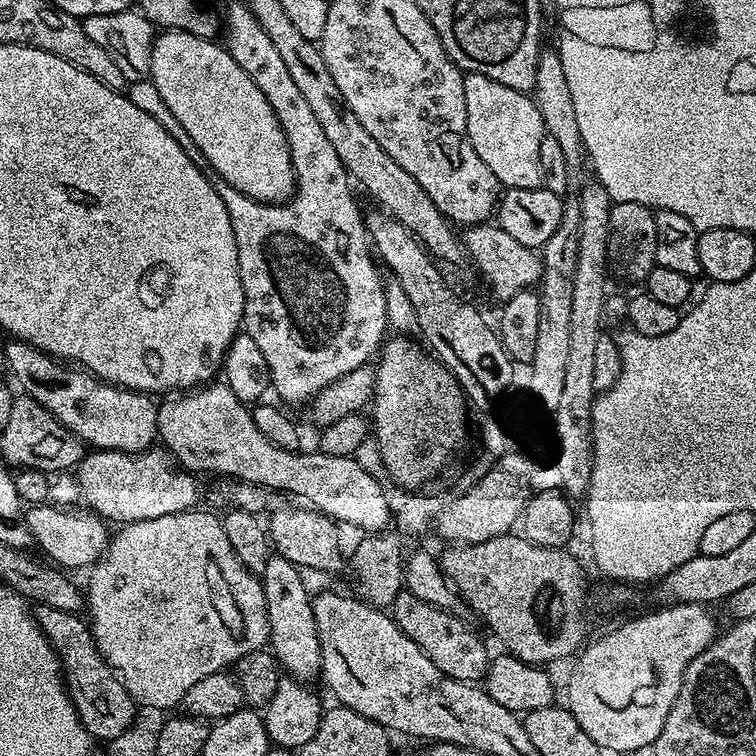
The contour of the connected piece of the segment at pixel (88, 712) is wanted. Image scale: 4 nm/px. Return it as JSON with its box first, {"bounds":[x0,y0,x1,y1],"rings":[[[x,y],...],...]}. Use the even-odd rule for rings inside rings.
{"bounds":[34,605,136,742],"rings":[[[37,605],[34,610],[37,624],[44,636],[51,643],[56,655],[60,657],[65,687],[75,706],[76,713],[84,728],[93,739],[109,742],[116,739],[116,732],[126,731],[124,724],[132,725],[128,716],[135,717],[136,704],[128,704],[133,699],[126,690],[119,676],[112,680],[116,672],[104,660],[92,638],[91,627],[77,613],[66,612],[44,605]]]}

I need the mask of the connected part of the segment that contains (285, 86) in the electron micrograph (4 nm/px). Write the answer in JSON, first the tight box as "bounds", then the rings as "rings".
{"bounds":[126,2,390,405],"rings":[[[242,2],[230,5],[228,13],[223,13],[222,36],[228,39],[226,47],[229,54],[239,59],[242,70],[246,70],[246,74],[250,74],[253,82],[260,86],[262,94],[266,94],[274,114],[280,117],[289,144],[296,144],[296,152],[316,152],[316,180],[295,184],[291,199],[284,203],[262,204],[230,186],[230,182],[226,182],[226,178],[220,177],[218,170],[206,162],[202,150],[198,150],[190,135],[182,130],[182,122],[170,114],[151,79],[131,81],[127,85],[126,95],[134,106],[138,106],[138,110],[150,114],[150,118],[154,118],[154,122],[158,122],[158,126],[162,126],[162,130],[166,130],[166,134],[170,134],[170,138],[174,138],[174,142],[190,154],[194,166],[198,166],[198,170],[206,174],[210,186],[218,190],[218,198],[222,198],[222,206],[226,206],[226,214],[230,214],[230,226],[234,226],[234,242],[238,246],[238,270],[244,291],[243,331],[254,338],[254,346],[258,346],[258,350],[262,350],[262,358],[266,358],[271,391],[276,391],[285,405],[303,405],[316,396],[318,390],[350,374],[350,370],[365,367],[371,361],[368,359],[377,355],[386,340],[384,331],[390,328],[385,281],[380,280],[376,273],[377,261],[370,251],[366,220],[363,215],[360,217],[360,208],[352,197],[353,185],[348,171],[342,166],[338,154],[334,154],[334,146],[330,146],[318,118],[314,118],[305,96],[298,91],[294,78],[290,78],[274,42],[270,42],[266,30],[258,26],[258,20]]]}

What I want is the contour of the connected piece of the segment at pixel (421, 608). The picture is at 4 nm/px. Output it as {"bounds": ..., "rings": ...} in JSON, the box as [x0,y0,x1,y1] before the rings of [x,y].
{"bounds":[390,590,490,682],"rings":[[[402,590],[390,605],[390,615],[402,634],[413,640],[428,655],[430,662],[450,678],[476,682],[488,671],[490,651],[487,646],[480,641],[478,633],[471,632],[449,609],[430,606],[413,592]]]}

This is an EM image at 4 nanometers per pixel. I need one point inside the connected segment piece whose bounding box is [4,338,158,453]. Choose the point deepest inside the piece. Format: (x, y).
(104, 417)

